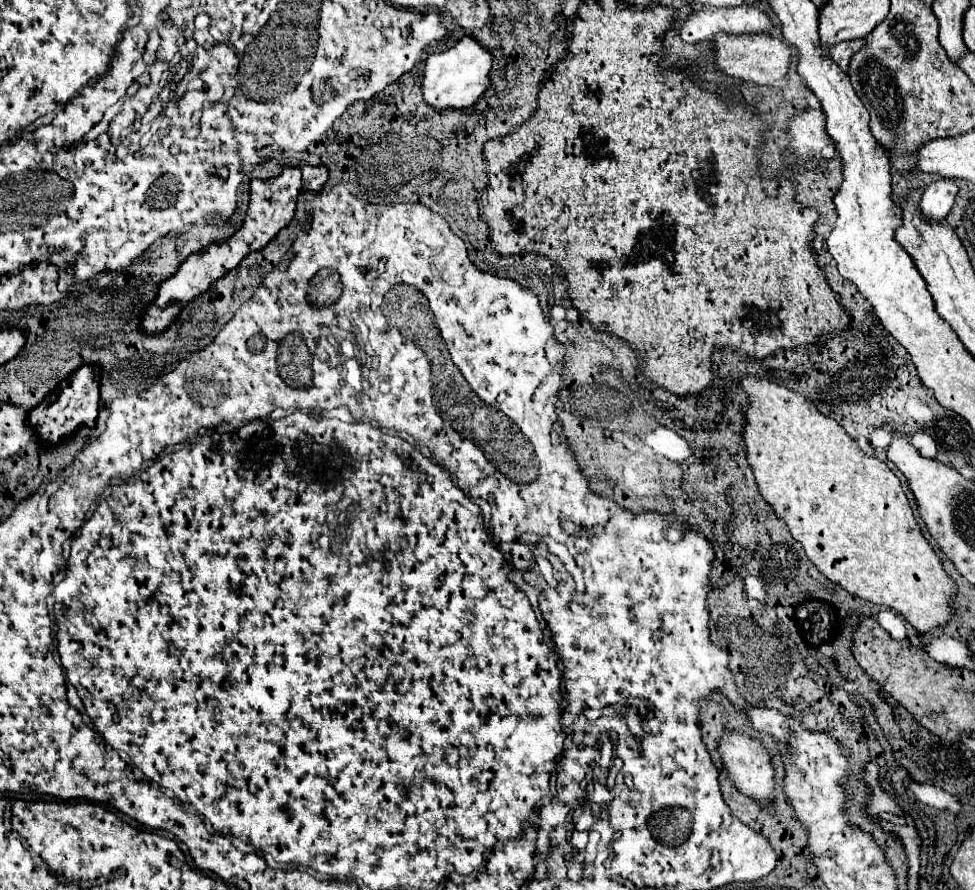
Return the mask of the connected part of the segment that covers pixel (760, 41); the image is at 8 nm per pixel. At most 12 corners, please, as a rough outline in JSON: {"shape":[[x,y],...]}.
{"shape":[[715,35],[715,65],[757,85],[787,79],[793,47],[771,35]]}

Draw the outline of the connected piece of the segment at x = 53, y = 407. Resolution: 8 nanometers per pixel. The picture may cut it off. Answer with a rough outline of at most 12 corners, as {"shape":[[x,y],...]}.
{"shape":[[81,365],[35,409],[27,423],[41,441],[93,427],[101,365]]}

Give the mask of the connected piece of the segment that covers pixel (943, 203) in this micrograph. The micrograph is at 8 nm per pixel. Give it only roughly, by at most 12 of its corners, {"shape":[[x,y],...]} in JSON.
{"shape":[[951,179],[931,183],[919,201],[925,221],[943,223],[955,203]]}

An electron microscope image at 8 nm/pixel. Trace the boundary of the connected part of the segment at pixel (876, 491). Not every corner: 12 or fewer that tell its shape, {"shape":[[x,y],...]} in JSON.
{"shape":[[743,379],[747,459],[811,563],[925,635],[955,581],[887,463]]}

